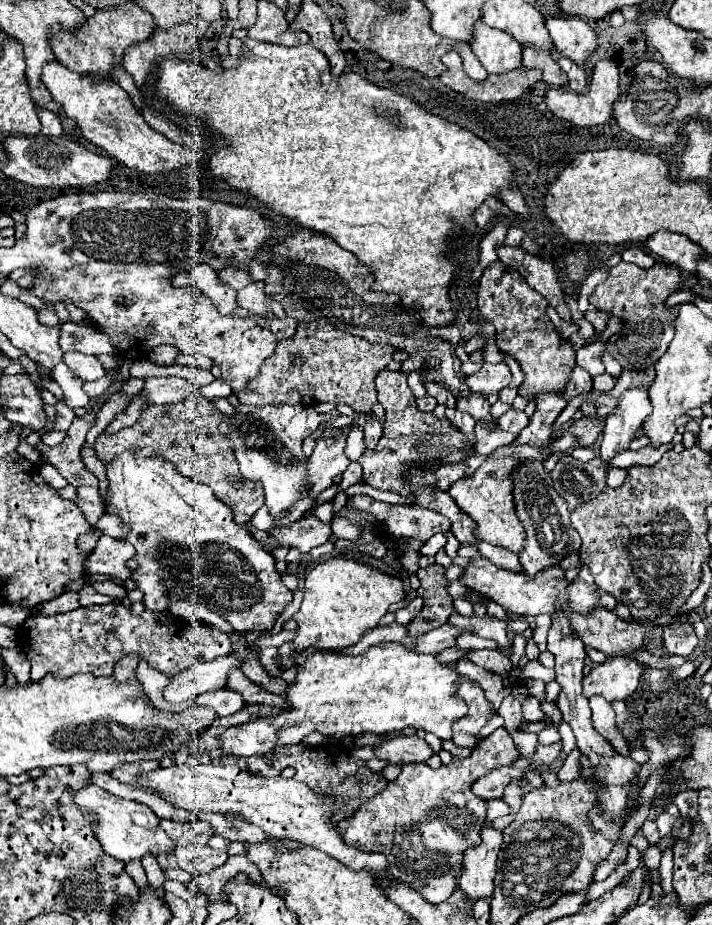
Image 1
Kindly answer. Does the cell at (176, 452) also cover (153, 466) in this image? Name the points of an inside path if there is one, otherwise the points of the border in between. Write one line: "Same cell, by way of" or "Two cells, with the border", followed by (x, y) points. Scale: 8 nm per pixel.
Two cells, with the border (115, 457), (127, 450), (135, 451), (138, 457), (159, 455), (173, 463), (182, 475), (192, 479), (192, 481), (202, 483)

